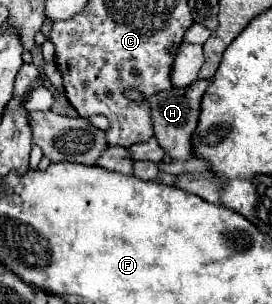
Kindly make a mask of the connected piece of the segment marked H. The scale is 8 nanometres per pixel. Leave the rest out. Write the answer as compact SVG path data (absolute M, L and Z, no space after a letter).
M194 81L188 87L182 89L168 89L164 93L156 93L148 99L150 103L150 117L152 117L152 127L154 127L154 137L158 139L160 147L172 157L172 159L192 159L192 149L190 149L190 137L192 131L198 125L198 115L200 115L200 99L204 91L208 89L210 81Z

